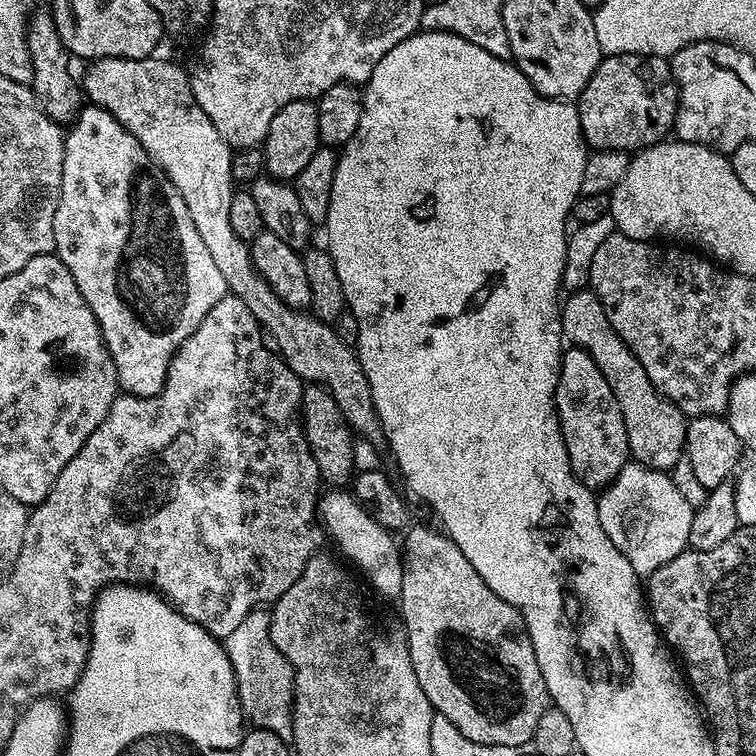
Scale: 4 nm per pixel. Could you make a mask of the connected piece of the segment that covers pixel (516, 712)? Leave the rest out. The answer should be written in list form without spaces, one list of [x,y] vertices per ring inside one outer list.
[[[413,523],[403,533],[405,536],[404,542],[402,540],[402,588],[398,605],[400,616],[404,619],[402,631],[408,640],[410,662],[414,666],[414,674],[418,674],[418,686],[422,686],[426,698],[430,698],[433,713],[450,718],[450,722],[454,722],[454,726],[458,726],[458,730],[462,730],[462,734],[470,738],[470,742],[482,742],[490,746],[514,746],[518,749],[531,745],[534,730],[538,730],[538,718],[542,718],[542,714],[550,707],[550,701],[546,690],[546,678],[542,678],[542,670],[538,670],[538,658],[534,658],[534,646],[528,637],[528,627],[520,610],[510,606],[510,602],[498,598],[498,594],[494,594],[494,590],[490,590],[490,586],[482,582],[478,570],[470,566],[466,554],[462,554],[462,550],[458,550],[456,543],[439,527],[427,528],[424,524],[415,524]]]

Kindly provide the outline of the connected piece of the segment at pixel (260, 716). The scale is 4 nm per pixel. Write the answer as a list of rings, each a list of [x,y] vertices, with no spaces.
[[[258,607],[242,618],[234,634],[223,641],[223,646],[236,675],[236,692],[240,696],[240,708],[245,717],[255,727],[270,730],[288,742],[292,738],[294,674],[290,662],[278,650],[278,646],[274,646],[269,626],[269,613],[263,607]]]

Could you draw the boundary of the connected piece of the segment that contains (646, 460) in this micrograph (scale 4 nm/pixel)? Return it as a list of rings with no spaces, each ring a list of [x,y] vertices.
[[[592,291],[573,292],[567,298],[569,300],[565,299],[560,309],[560,331],[563,339],[569,345],[586,350],[590,358],[594,358],[598,370],[606,374],[606,382],[610,382],[610,390],[614,390],[614,398],[618,398],[622,418],[626,422],[631,459],[648,468],[656,468],[659,472],[668,472],[685,455],[684,439],[688,420],[684,413],[652,385],[646,370],[642,370],[642,362],[638,362],[630,346],[626,346],[626,342],[618,338],[614,326],[610,326],[606,318],[602,302]]]

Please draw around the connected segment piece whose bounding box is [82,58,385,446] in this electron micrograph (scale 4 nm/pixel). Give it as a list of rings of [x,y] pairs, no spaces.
[[[106,58],[91,61],[85,67],[88,69],[84,72],[84,80],[82,76],[83,95],[91,103],[114,114],[114,118],[122,122],[122,126],[126,126],[126,130],[130,130],[130,134],[134,134],[138,142],[142,142],[142,146],[150,154],[152,161],[168,175],[170,182],[174,182],[178,194],[182,194],[182,202],[186,202],[186,210],[190,218],[194,218],[194,226],[198,226],[198,234],[202,234],[206,251],[214,257],[214,263],[218,265],[222,278],[226,278],[229,293],[242,298],[242,302],[246,302],[246,310],[254,314],[261,329],[270,337],[280,359],[287,362],[292,373],[299,376],[301,381],[321,384],[331,394],[334,402],[338,402],[338,410],[342,410],[342,418],[346,418],[348,427],[359,439],[377,446],[383,445],[385,438],[382,422],[376,413],[374,398],[370,394],[370,382],[366,382],[366,374],[362,370],[360,357],[356,355],[355,347],[342,342],[342,338],[338,338],[335,327],[329,321],[319,320],[311,311],[291,308],[280,300],[278,294],[274,294],[272,287],[258,274],[252,261],[249,241],[240,240],[238,234],[234,234],[230,226],[230,202],[234,191],[232,179],[234,149],[232,145],[225,142],[222,134],[218,134],[218,126],[214,126],[214,122],[206,118],[206,110],[198,106],[192,93],[189,73],[183,72],[178,65],[171,64],[168,60],[156,59]]]

